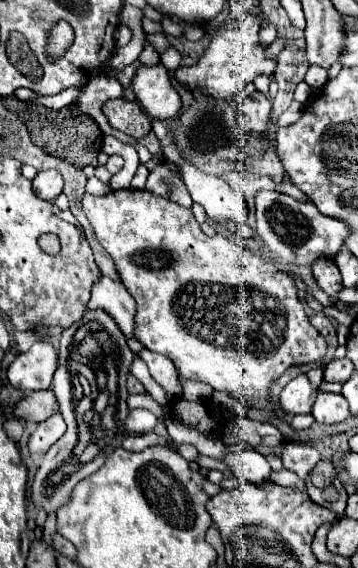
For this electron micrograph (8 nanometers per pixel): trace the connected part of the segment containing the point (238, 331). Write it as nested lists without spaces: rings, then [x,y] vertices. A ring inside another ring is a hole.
[[[121,189],[121,191],[109,191],[107,195],[101,197],[93,197],[93,195],[85,195],[83,197],[83,211],[89,217],[95,235],[99,239],[99,243],[109,251],[109,255],[113,257],[117,271],[121,275],[121,281],[125,285],[125,289],[135,297],[137,301],[137,329],[135,335],[137,339],[155,353],[161,353],[165,357],[169,357],[183,379],[193,379],[193,381],[201,381],[213,387],[213,391],[225,391],[233,397],[237,397],[247,409],[255,409],[255,411],[271,411],[275,413],[279,419],[285,417],[285,413],[281,411],[279,405],[275,405],[271,401],[271,385],[293,365],[301,365],[301,363],[313,363],[317,361],[325,351],[327,351],[327,343],[325,339],[317,333],[317,329],[309,323],[309,317],[303,309],[303,303],[297,297],[297,287],[295,287],[295,279],[277,263],[273,263],[273,259],[265,257],[259,251],[253,251],[247,245],[235,245],[231,239],[219,235],[219,237],[207,237],[199,223],[195,221],[191,209],[185,209],[165,197],[159,197],[151,191],[145,189]]]

